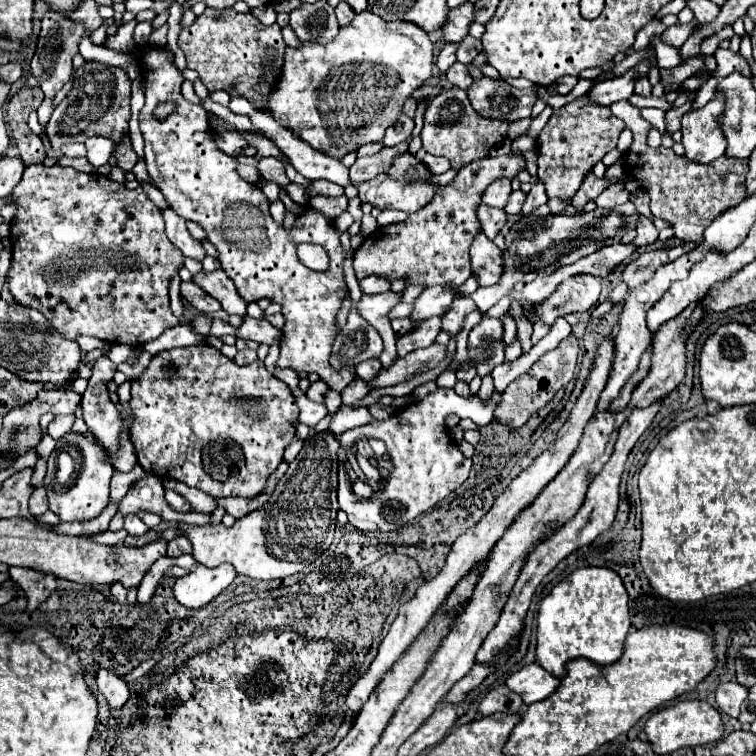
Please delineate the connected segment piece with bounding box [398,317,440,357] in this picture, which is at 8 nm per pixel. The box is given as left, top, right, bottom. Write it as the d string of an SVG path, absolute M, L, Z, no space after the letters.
M432 317L424 323L420 323L412 331L398 337L398 355L404 357L404 353L410 353L412 349L432 345L438 333L440 333L440 317Z

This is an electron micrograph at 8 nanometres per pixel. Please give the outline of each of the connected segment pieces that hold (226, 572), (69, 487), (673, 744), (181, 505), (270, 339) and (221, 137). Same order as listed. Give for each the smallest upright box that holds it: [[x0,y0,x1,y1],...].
[[174,565,236,609],[44,433,114,521],[644,699,724,755],[166,491,190,511],[234,317,284,347],[216,127,248,157]]

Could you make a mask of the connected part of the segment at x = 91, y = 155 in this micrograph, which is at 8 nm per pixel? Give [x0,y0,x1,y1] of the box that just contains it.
[86,137,114,167]

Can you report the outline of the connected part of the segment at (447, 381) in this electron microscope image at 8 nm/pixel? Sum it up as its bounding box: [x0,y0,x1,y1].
[436,367,457,389]

